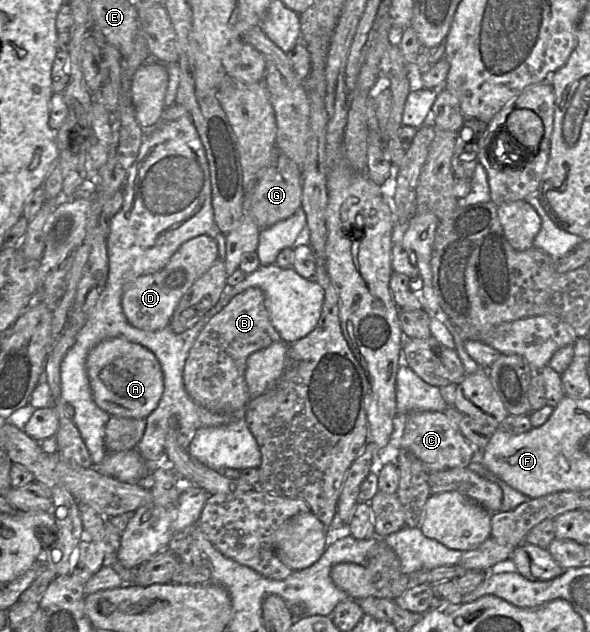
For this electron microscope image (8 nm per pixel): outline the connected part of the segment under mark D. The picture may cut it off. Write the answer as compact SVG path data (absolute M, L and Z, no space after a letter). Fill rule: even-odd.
M208 234L184 242L161 270L139 276L125 286L122 309L128 322L136 328L150 332L168 326L183 295L213 265L217 258L217 242Z

